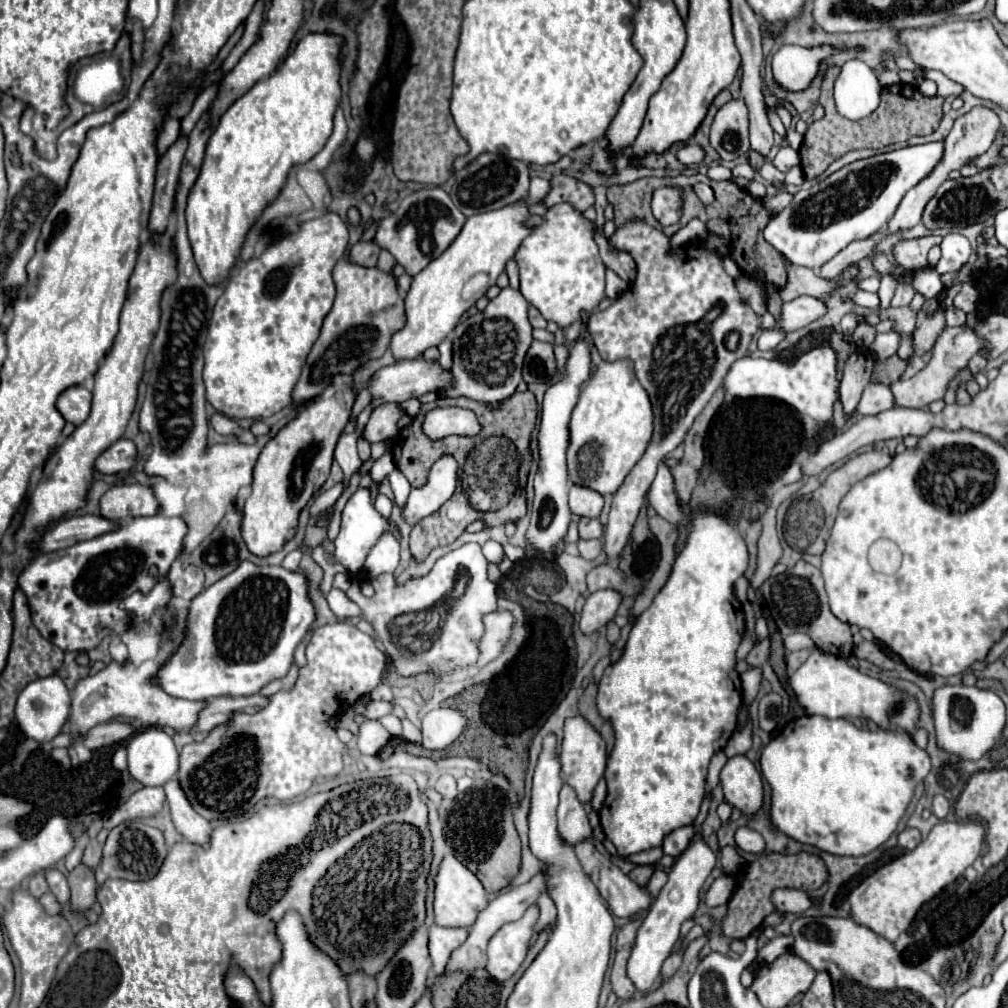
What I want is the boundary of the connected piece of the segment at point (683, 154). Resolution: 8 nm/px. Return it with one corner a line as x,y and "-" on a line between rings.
687,144
687,146
681,146
677,150
677,160
685,166
699,164
699,162
703,162
703,158
705,158
705,150
699,144

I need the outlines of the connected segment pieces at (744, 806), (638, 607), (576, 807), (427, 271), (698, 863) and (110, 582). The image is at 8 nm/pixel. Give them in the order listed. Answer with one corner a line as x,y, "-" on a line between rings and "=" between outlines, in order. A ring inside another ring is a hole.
733,756
721,770
725,800
745,814
753,814
763,804
763,782
755,764
747,756
=
657,516
657,518
649,518
649,530
657,536
657,540
661,544
661,560
659,560
659,566
653,572
651,580
647,582
647,588
637,596
637,600
633,604
635,616
639,616
643,610
647,610
651,606
653,598
665,586
665,582
671,574
673,562
675,562
675,544
677,544
677,536
679,536
679,526
=
563,784
559,792
559,808
557,808
557,820
559,820
559,834
565,842
575,846
577,842
591,836
591,826
587,820
587,812
583,804
579,802
575,790
569,784
=
535,176
531,178
527,198
523,198
521,202
509,204
493,212
485,212
481,216
469,216
451,246
413,278
411,290
405,298
407,326
395,332
391,340
391,352
397,360
419,358
427,348
437,346
441,340
445,340
445,336
451,334
461,314
469,310
487,292
489,286
495,284
497,276
505,270
507,260
515,256
515,250
531,232
525,226
525,220
529,218
527,206
541,204
547,192
549,180
=
695,832
689,846
675,860
675,864
669,872
667,884
661,888
659,896
655,898
651,910
647,912
647,916
643,918
643,922
637,930
637,938
635,938
635,944
633,944
629,962
627,962
627,976
631,978
635,990
647,994
651,990
651,986
655,984
655,980
659,978
663,960
671,954
671,950
675,948
675,944
679,940
681,924
687,918
691,918
699,906
699,890
701,890
705,878
715,868
715,862
717,862
715,852
703,842
701,834
=
149,443
135,468
134,478
154,488
159,503
155,516
121,520
117,530
77,542
65,550
33,556
17,578
17,586
27,596
35,628
61,650
89,652
97,648
105,636
121,636
127,632
131,614
119,606
121,600
133,592
149,594
179,556
183,536
187,534
187,524
182,520
186,493
160,476
150,477
143,472
147,460
144,455
150,455
151,450
-
153,566
157,566
155,576
149,572

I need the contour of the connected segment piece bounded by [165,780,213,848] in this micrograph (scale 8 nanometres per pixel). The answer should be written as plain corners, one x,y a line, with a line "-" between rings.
177,780
167,782
165,794
167,794
167,804
171,808
171,818
173,818
177,832
191,844
197,844
201,848
209,846
213,826
191,808
179,782

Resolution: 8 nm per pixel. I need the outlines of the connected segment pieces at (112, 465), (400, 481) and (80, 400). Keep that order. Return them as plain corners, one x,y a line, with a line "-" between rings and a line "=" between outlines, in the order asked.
119,438
115,444
111,444
93,464
93,470
99,474
119,474
133,466
137,456
135,444
127,438
=
397,468
389,474
389,480
391,480
393,494
395,494
395,504
397,504
399,508
403,508
405,502
407,502
409,492
411,492
411,484
409,484
409,480
407,480
=
71,386
65,392
61,392
61,396
55,402
57,410
61,412
61,416
79,426
87,420
89,410
91,410
91,392
83,386

